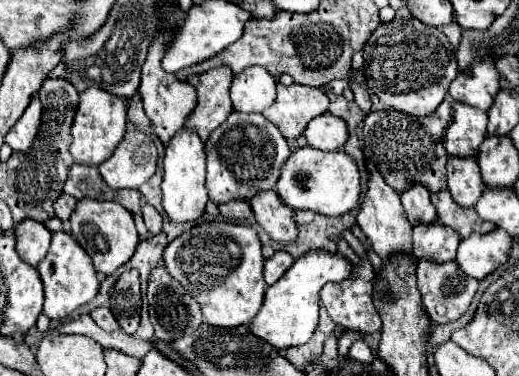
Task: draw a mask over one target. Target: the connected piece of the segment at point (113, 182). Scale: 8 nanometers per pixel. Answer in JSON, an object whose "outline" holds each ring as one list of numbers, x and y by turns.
{"outline":[[128,130,98,170,110,188,138,188,154,174,156,160,158,152,152,138,142,130]]}

